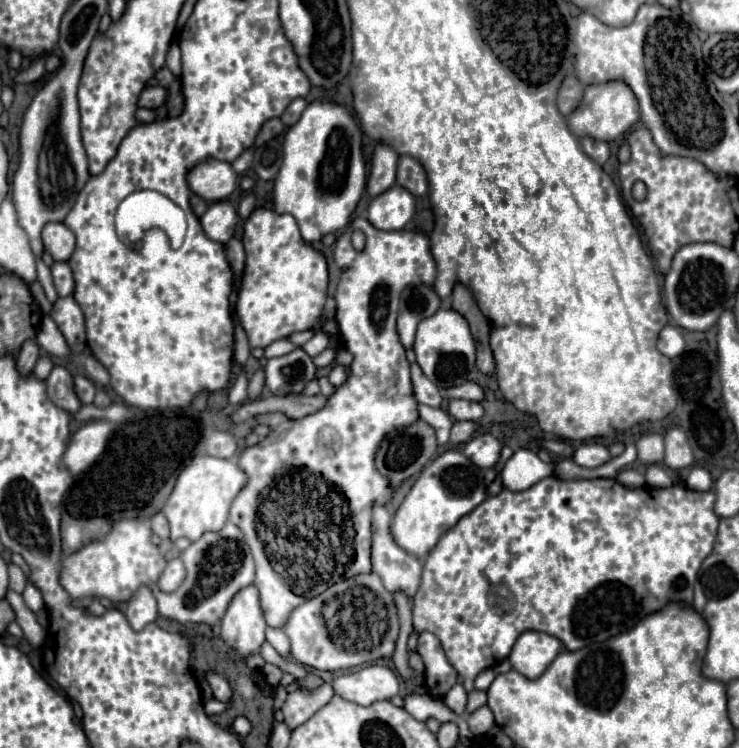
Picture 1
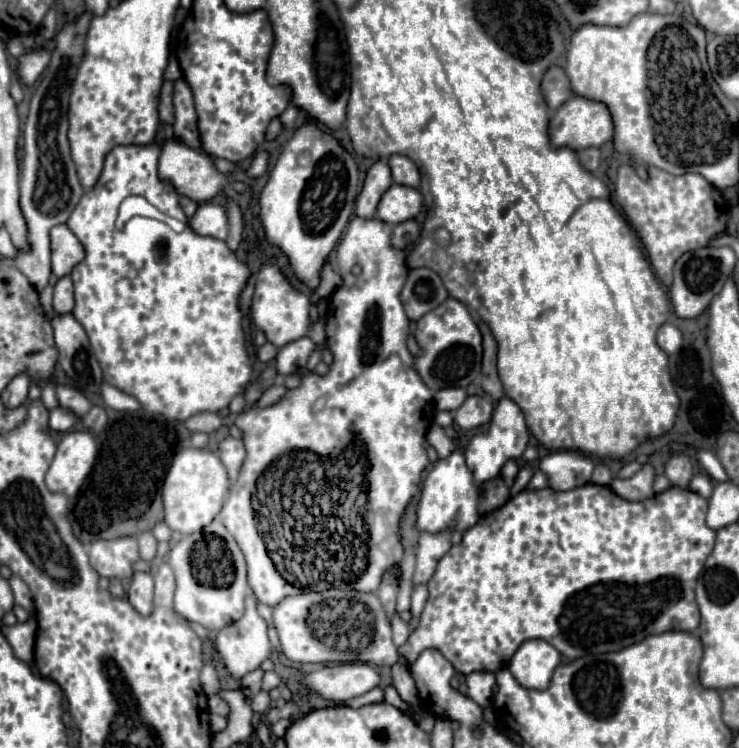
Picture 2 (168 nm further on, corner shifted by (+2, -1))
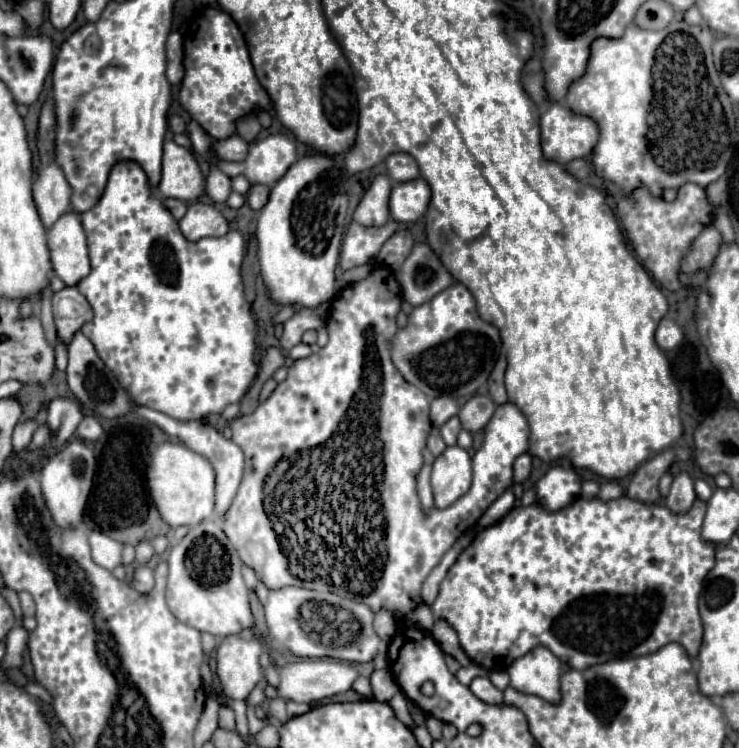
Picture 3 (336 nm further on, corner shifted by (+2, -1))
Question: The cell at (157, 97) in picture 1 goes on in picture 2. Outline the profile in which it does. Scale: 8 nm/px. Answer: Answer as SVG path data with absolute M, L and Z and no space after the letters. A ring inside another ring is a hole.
M164 82L160 94L160 120L166 124L174 122L174 106L172 106L172 88L174 82Z

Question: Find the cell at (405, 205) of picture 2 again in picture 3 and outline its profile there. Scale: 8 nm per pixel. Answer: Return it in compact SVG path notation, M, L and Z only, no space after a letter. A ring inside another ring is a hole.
M424 178L402 182L392 188L390 216L396 222L416 222L428 208L430 188Z

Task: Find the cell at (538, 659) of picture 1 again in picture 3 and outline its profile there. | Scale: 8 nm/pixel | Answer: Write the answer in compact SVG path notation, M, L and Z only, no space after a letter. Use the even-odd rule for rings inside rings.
M544 646L532 648L508 668L510 686L524 694L536 694L548 702L560 702L560 660Z

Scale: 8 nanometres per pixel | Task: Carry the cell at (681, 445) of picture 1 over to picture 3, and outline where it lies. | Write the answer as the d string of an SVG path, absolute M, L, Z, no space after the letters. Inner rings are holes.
M678 472L672 480L670 494L666 496L666 506L672 512L686 512L694 500L696 500L696 494L694 494L694 482L692 482L690 474Z

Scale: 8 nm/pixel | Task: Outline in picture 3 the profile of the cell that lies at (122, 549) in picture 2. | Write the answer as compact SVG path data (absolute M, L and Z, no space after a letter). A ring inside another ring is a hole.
M90 532L88 540L92 548L92 558L98 566L106 570L114 570L116 566L122 566L122 544L120 542L100 532Z

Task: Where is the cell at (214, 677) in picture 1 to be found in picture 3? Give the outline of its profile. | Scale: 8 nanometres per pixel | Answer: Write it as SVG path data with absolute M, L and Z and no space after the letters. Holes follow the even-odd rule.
M220 706L220 728L234 730L234 712L228 706Z

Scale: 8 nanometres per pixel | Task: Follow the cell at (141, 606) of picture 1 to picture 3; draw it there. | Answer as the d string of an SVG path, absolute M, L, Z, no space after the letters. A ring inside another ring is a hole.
M138 566L134 570L134 582L132 582L132 586L140 594L148 594L154 588L154 574L152 574L152 570L146 568L146 566Z

